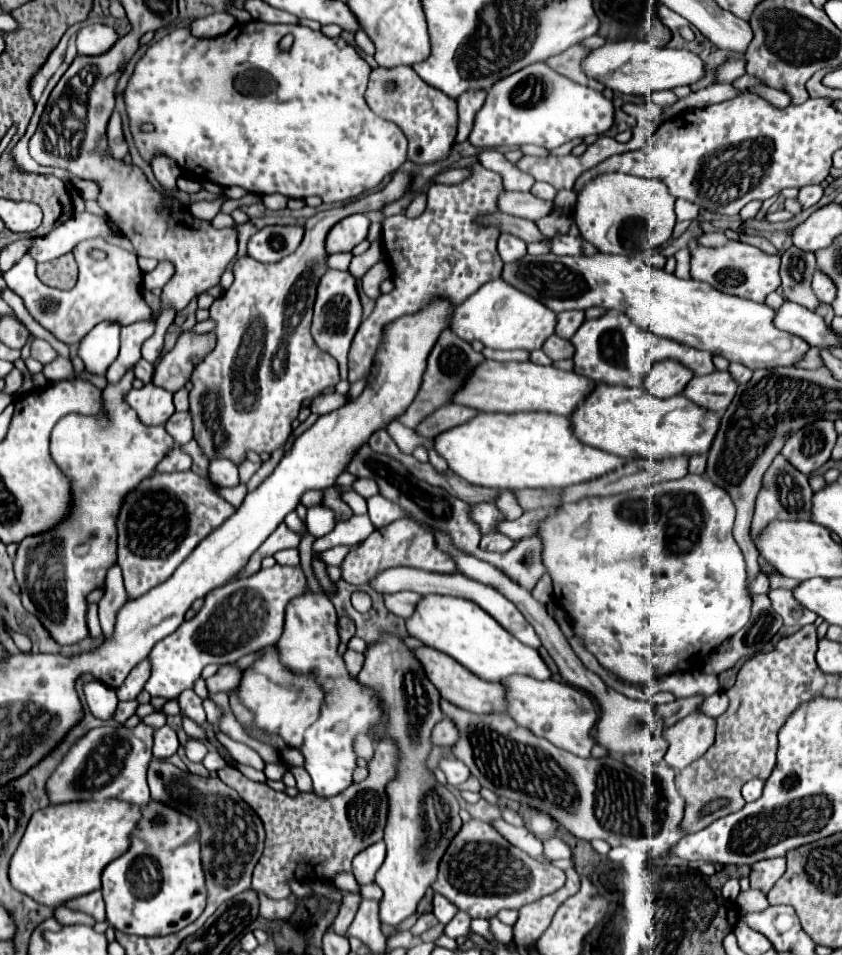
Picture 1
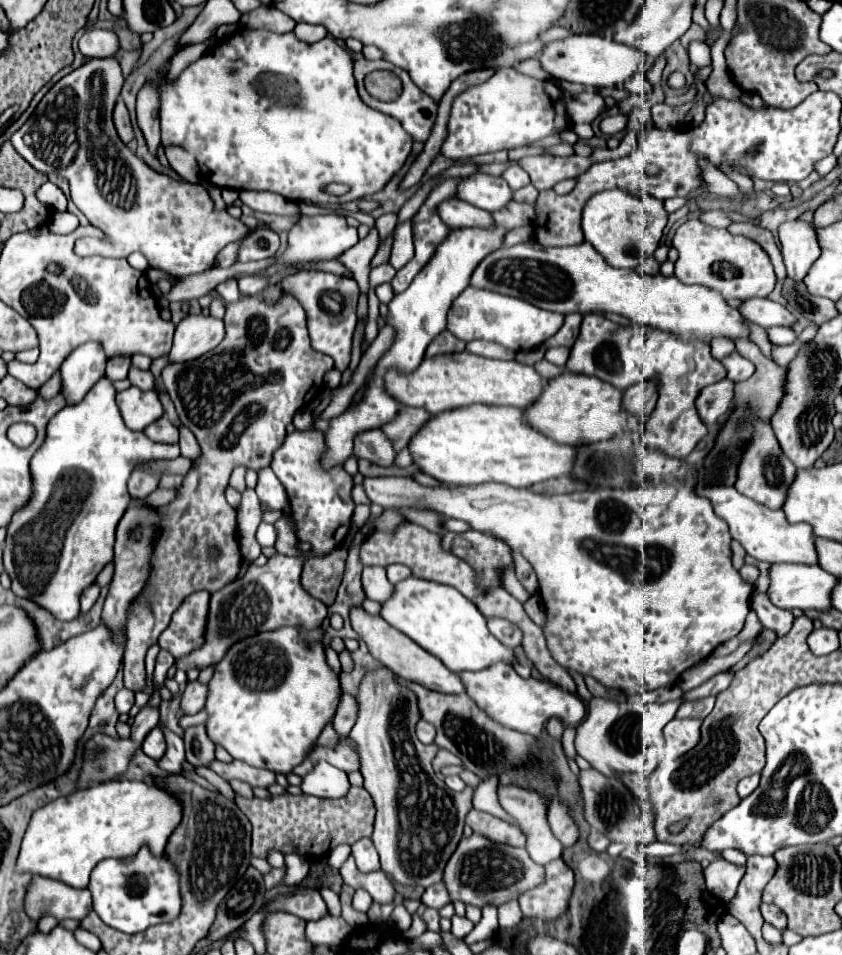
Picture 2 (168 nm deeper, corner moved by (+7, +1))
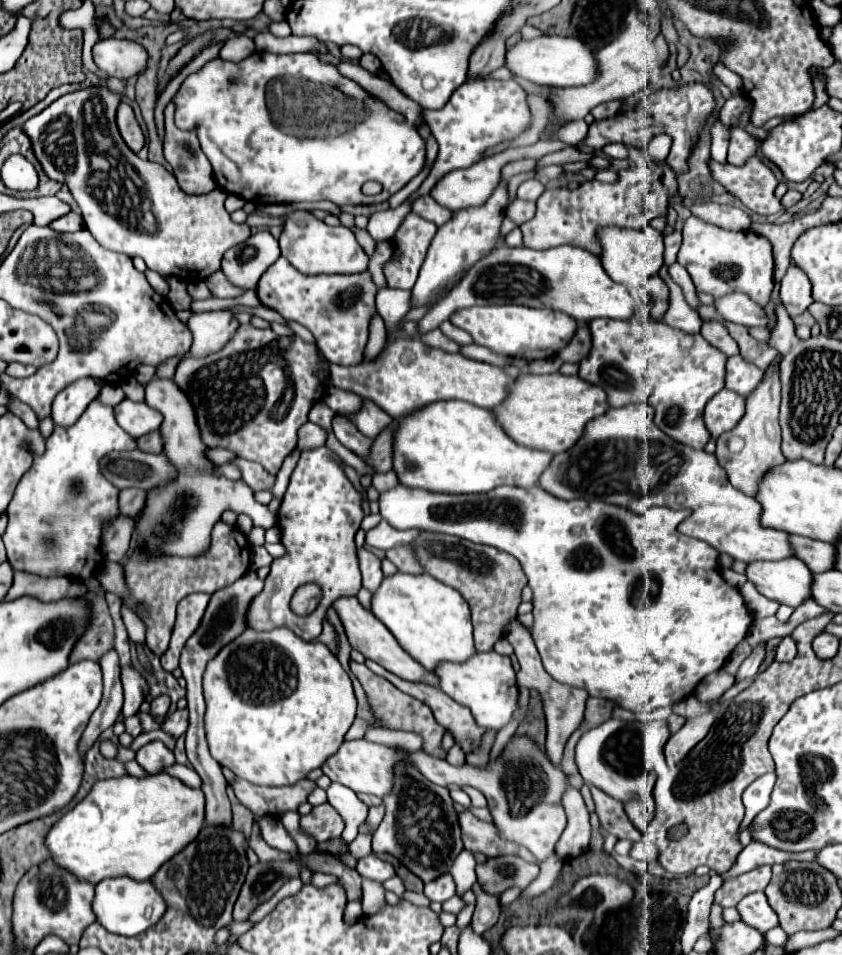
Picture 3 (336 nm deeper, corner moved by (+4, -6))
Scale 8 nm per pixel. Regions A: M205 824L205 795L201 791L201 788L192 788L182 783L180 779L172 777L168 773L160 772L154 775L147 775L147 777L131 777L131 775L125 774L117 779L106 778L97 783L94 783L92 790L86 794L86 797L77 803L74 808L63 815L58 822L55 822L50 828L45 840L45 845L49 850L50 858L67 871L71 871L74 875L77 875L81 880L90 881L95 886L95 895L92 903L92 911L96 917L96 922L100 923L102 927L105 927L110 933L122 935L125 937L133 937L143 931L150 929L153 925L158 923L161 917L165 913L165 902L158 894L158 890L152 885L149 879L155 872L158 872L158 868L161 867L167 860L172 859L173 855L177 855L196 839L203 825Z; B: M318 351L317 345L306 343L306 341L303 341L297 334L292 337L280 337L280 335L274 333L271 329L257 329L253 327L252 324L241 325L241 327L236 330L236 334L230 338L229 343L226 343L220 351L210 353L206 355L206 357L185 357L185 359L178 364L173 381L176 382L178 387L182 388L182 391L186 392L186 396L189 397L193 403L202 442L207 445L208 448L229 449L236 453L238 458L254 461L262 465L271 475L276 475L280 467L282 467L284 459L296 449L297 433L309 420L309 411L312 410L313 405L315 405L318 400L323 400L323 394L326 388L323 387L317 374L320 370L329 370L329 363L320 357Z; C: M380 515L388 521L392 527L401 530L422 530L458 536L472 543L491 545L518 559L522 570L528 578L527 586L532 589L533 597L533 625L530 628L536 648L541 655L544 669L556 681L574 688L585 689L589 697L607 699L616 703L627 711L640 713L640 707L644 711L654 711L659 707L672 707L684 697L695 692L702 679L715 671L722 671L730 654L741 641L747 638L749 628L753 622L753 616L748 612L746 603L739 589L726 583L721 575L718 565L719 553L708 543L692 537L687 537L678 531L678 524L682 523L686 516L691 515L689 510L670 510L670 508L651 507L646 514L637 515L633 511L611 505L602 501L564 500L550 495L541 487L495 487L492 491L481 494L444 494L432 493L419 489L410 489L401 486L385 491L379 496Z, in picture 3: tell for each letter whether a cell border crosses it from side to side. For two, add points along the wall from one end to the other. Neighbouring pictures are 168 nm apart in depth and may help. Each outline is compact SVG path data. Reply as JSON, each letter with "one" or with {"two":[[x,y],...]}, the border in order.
{"A":{"two":[[148,880],[140,881],[126,876],[117,876],[103,878],[94,885]]},"B":"one","C":"one"}

